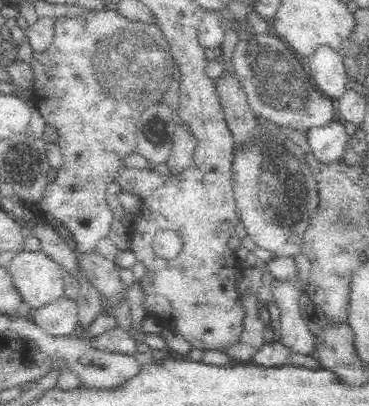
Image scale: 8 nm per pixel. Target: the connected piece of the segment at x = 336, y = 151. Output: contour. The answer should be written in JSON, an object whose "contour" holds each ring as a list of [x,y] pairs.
{"contour":[[[336,118],[324,127],[316,127],[307,134],[310,149],[321,163],[344,162],[348,142],[351,138],[346,131],[345,120]]]}

